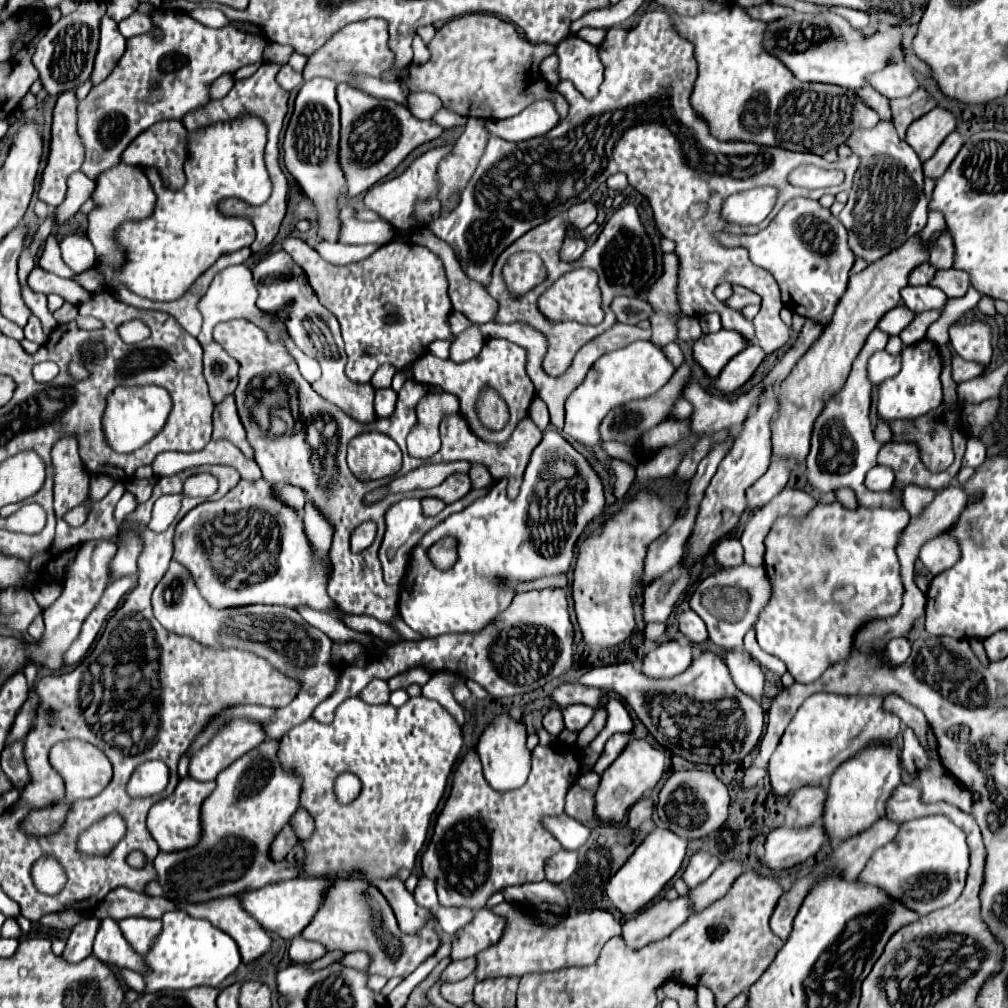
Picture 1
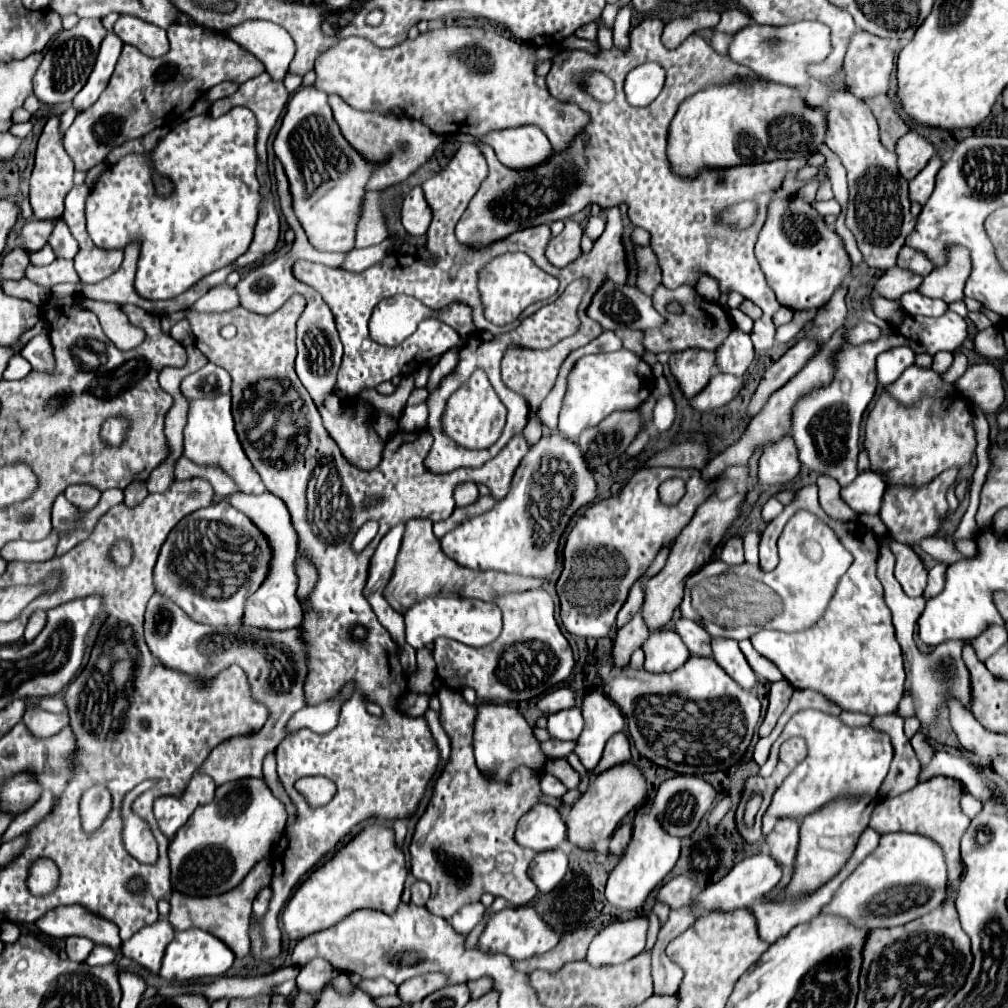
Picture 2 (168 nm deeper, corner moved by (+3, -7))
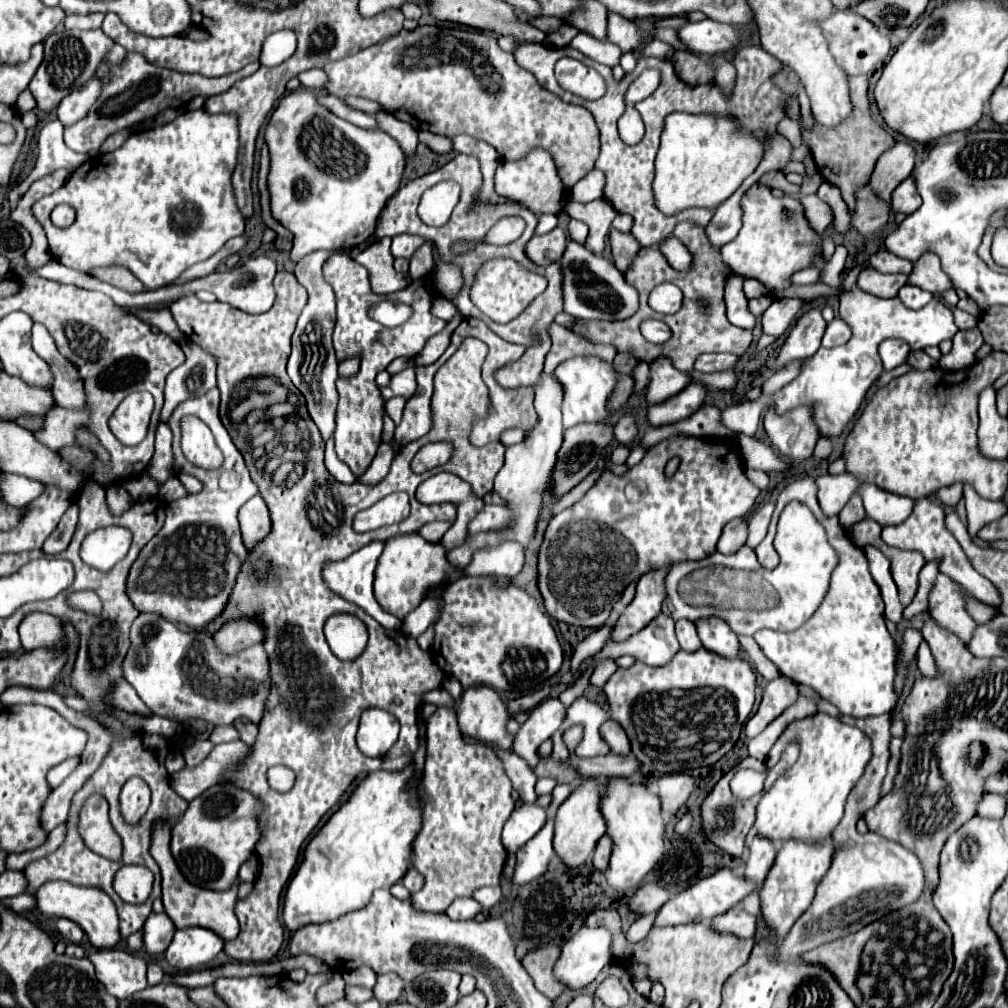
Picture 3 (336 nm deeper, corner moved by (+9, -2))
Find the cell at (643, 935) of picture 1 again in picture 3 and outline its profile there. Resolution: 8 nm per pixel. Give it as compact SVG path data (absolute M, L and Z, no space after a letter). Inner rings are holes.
M584 926L562 944L556 978L572 990L584 988L606 964L612 964L612 932L604 926Z

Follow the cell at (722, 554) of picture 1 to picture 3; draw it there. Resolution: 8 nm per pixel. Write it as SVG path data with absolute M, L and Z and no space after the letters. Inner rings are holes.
M734 518L732 522L728 522L724 526L724 532L722 532L720 540L718 540L718 552L722 552L722 554L738 552L744 546L746 536L748 536L746 522L742 518Z

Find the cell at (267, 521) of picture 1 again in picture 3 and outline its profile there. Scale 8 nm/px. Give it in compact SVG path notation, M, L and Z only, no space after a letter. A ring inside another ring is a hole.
M214 388L204 396L180 402L172 412L168 424L176 434L176 466L180 466L182 472L202 478L204 490L200 494L192 494L168 504L168 514L162 530L142 548L128 578L128 596L140 612L156 610L170 622L190 628L204 628L224 614L240 568L248 556L248 548L242 542L236 518L238 508L258 492L258 486L252 482L242 454L236 450L228 430L220 420L218 406L220 392ZM188 414L198 416L212 430L216 444L224 454L224 464L218 470L198 468L180 456L180 418Z

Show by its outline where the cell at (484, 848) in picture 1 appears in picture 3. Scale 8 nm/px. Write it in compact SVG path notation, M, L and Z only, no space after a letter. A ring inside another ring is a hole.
M456 704L452 708L448 706L438 706L438 710L426 720L426 726L428 726L428 754L426 754L426 768L424 768L424 776L420 780L420 788L416 788L416 794L420 796L418 800L422 802L422 828L418 832L418 836L414 838L412 842L412 864L414 868L424 876L424 888L416 894L412 894L412 904L414 908L418 910L424 910L424 912L446 912L446 908L452 904L454 898L458 896L472 896L472 892L476 888L482 888L482 886L500 886L500 876L502 876L502 868L504 868L504 862L506 862L506 850L500 842L500 832L502 832L502 826L504 822L508 820L510 812L514 810L514 800L510 796L512 792L512 782L510 778L506 776L504 772L504 764L502 760L496 756L496 752L492 748L486 748L486 746L470 746L462 740L462 734L458 730L458 724L456 724Z

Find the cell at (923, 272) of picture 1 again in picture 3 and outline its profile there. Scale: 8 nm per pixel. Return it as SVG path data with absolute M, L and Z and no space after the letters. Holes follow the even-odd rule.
M872 266L864 268L858 276L858 288L878 298L894 298L906 282L908 282L908 276L904 274L882 274Z

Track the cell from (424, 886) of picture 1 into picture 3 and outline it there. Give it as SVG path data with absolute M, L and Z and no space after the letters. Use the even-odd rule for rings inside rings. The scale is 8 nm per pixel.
M410 868L410 870L406 872L406 876L402 878L402 884L408 888L410 894L414 894L414 892L418 892L418 890L422 888L424 878L422 878L422 874L418 874L414 868Z

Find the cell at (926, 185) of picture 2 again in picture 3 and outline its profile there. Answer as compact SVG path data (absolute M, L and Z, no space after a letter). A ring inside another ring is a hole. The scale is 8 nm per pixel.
M908 176L894 192L892 192L892 210L912 214L922 204L922 198L916 190L914 176Z

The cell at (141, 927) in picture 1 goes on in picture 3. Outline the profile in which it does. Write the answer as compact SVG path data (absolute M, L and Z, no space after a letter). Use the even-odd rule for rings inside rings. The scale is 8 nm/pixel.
M152 912L144 924L144 952L150 956L158 956L168 948L168 942L172 940L172 934L176 932L172 920L168 918L168 914L156 914Z

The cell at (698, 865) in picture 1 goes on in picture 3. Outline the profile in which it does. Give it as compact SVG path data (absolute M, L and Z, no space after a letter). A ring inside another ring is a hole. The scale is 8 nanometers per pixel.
M644 884L630 898L630 908L638 914L658 912L664 906L664 902L668 902L668 900L670 900L670 892L666 888L662 888L660 884Z

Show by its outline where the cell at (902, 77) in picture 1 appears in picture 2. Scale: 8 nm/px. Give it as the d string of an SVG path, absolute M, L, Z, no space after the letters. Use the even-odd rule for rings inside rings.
M858 29L850 37L848 51L844 57L844 67L846 67L846 83L858 99L886 95L888 79L890 79L890 73L894 69L894 51L890 49L890 41L882 39L882 37L874 37L868 31Z

